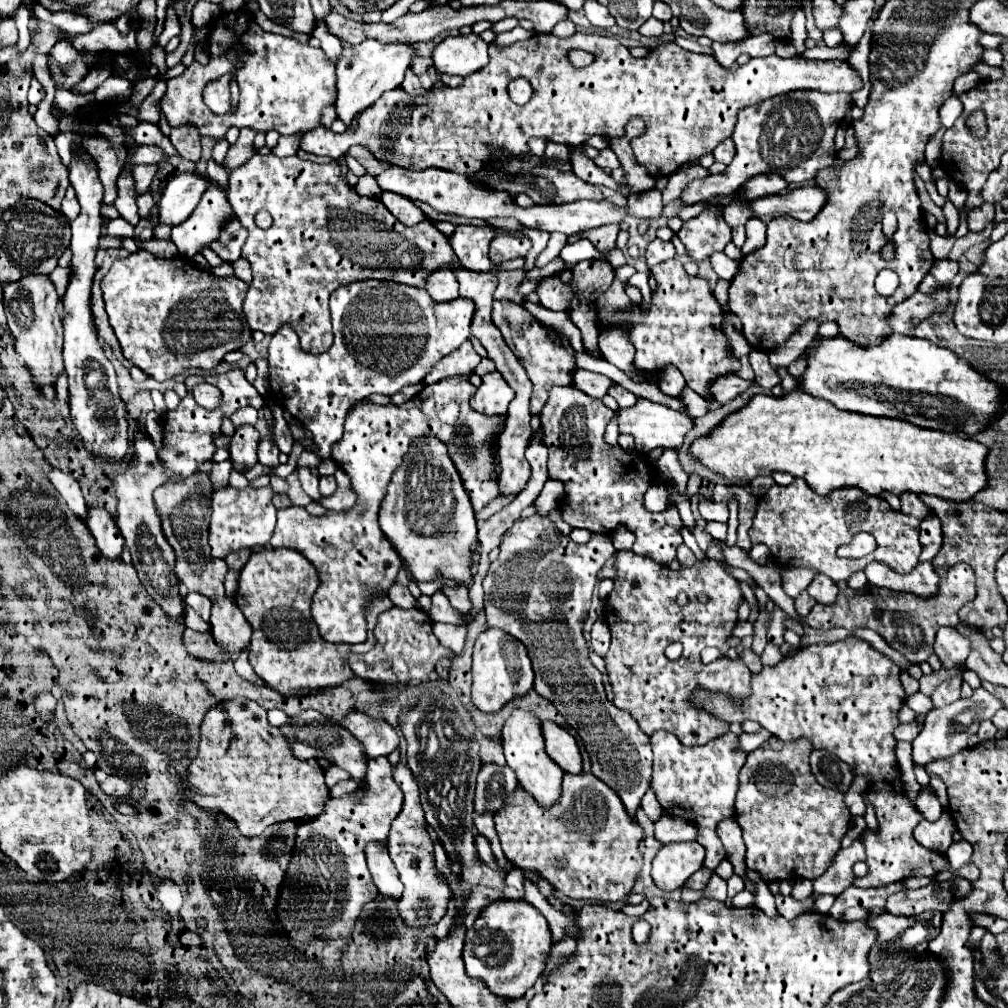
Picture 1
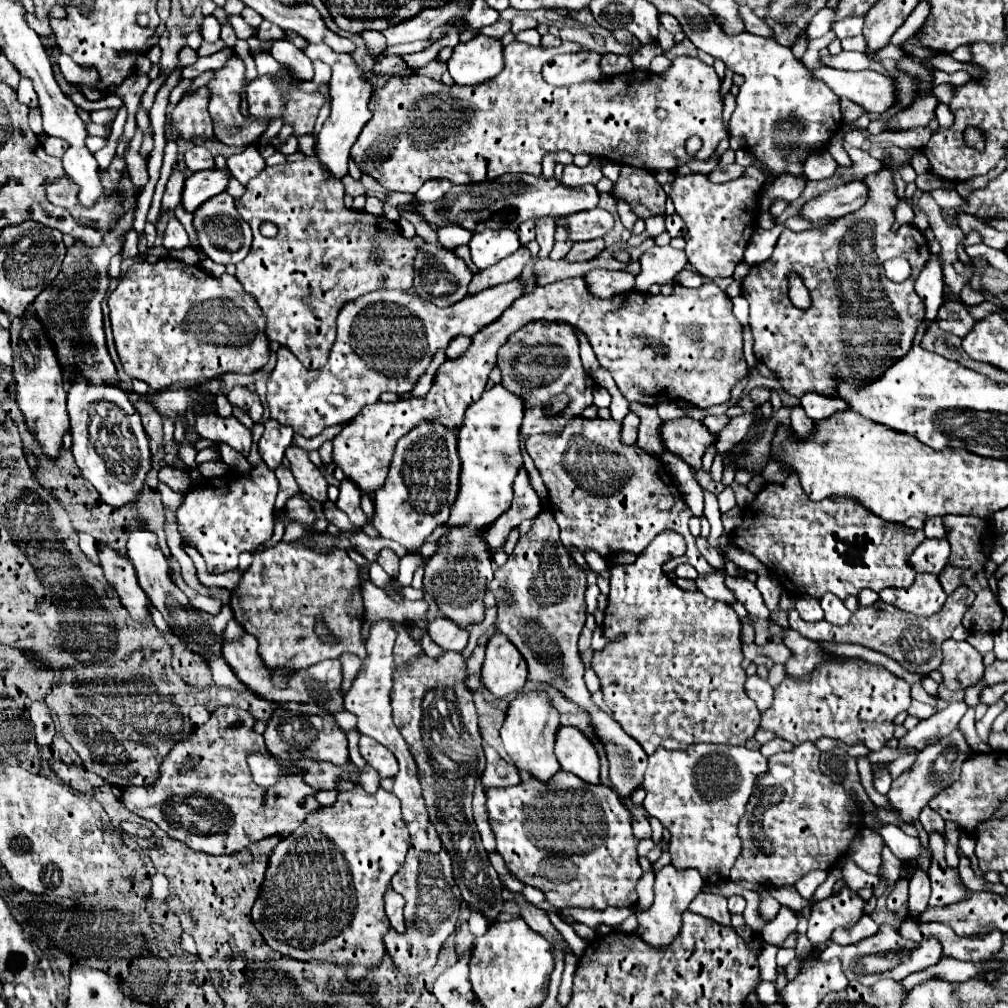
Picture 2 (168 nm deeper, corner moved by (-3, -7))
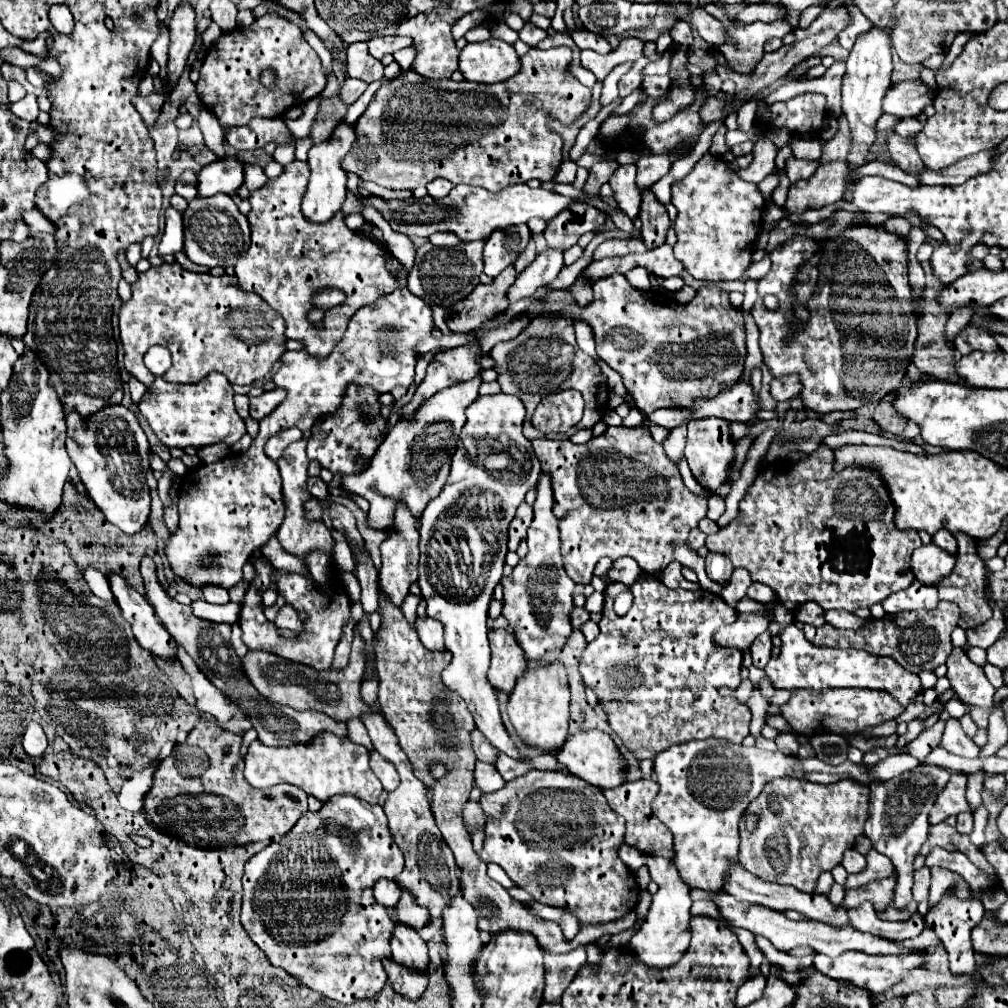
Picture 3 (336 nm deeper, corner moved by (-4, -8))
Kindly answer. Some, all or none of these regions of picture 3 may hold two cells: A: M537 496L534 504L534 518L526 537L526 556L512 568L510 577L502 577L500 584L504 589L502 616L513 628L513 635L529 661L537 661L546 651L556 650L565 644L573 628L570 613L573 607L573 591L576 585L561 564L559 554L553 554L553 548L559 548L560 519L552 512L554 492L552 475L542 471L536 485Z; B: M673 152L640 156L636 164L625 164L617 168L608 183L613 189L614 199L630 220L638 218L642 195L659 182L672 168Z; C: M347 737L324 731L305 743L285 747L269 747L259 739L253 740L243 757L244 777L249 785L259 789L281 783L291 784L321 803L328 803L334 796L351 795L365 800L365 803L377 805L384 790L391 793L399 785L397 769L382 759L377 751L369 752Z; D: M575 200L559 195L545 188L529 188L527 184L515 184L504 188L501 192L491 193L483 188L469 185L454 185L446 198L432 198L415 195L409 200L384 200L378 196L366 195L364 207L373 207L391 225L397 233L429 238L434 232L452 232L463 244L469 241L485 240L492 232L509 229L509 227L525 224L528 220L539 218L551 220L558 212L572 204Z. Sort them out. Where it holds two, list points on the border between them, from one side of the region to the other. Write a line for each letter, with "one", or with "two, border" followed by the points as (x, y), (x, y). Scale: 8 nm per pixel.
A: one
B: two, border (636, 164), (635, 184), (642, 194)
C: two, border (370, 752), (369, 767), (383, 791)
D: one

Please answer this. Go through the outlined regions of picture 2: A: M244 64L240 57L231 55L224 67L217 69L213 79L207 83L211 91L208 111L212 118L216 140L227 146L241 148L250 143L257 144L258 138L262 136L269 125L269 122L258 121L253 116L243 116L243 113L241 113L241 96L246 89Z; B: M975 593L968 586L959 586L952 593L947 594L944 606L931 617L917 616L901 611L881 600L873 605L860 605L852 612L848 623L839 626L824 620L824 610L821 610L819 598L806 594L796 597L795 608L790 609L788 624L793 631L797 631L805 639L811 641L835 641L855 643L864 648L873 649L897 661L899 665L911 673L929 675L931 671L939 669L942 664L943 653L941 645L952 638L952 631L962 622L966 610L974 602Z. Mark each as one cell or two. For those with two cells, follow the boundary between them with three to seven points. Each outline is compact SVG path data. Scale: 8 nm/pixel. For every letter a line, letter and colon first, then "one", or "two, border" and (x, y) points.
A: one
B: two, border (795, 607), (797, 613), (805, 620), (823, 620)

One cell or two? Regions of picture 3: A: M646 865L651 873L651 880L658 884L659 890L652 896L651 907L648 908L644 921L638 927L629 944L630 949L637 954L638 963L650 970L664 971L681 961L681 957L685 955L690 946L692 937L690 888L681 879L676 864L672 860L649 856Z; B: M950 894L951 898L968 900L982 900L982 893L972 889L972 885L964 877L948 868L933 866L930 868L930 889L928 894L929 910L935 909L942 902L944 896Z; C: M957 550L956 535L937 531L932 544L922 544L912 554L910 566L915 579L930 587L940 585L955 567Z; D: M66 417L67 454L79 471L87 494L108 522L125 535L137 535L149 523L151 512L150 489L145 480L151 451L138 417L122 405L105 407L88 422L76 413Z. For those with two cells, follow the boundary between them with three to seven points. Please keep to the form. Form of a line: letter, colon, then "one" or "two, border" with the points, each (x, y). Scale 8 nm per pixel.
A: one
B: one
C: two, border (932, 544), (934, 543), (943, 550), (955, 555)
D: one

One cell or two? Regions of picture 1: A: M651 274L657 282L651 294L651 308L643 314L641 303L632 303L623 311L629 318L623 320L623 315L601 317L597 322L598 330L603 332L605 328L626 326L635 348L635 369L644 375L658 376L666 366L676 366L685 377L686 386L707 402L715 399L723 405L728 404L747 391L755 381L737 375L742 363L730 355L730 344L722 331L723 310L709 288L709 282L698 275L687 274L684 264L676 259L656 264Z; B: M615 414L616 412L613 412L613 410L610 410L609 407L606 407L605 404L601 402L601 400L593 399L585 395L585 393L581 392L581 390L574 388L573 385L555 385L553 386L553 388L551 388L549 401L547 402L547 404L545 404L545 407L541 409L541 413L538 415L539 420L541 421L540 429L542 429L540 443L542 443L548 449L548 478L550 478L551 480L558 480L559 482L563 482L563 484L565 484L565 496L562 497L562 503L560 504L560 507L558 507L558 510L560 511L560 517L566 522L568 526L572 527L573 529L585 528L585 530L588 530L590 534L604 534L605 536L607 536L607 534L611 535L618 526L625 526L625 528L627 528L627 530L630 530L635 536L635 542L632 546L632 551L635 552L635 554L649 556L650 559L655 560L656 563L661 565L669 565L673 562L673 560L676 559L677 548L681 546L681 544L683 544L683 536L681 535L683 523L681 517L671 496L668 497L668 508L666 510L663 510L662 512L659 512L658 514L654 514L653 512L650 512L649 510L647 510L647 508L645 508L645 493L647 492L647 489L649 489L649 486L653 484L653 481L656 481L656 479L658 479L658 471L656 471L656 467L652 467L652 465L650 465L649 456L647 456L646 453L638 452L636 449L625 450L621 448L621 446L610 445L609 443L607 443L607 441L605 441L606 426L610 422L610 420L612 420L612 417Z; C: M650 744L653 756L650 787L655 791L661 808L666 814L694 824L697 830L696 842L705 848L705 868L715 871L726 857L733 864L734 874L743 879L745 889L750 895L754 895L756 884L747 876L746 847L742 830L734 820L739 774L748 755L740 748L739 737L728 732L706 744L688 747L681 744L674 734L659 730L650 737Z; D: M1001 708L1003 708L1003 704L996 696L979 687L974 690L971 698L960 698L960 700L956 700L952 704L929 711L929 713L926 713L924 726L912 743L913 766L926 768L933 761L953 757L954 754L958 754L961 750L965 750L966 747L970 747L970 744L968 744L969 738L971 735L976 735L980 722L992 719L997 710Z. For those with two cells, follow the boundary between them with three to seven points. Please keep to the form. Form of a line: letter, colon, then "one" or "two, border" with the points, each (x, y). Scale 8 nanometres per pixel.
A: two, border (736, 373), (730, 372), (726, 375), (721, 375), (709, 386), (709, 392), (714, 398)
B: one
C: two, border (733, 819), (726, 818), (716, 826), (718, 838), (725, 848), (726, 856)
D: one

